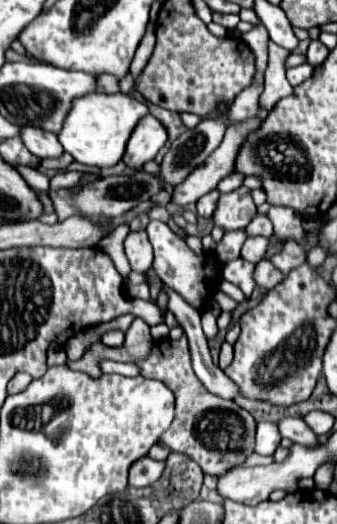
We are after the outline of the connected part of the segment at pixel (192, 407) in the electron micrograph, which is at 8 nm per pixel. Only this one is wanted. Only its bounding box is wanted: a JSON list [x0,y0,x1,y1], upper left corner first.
[138,337,254,477]

